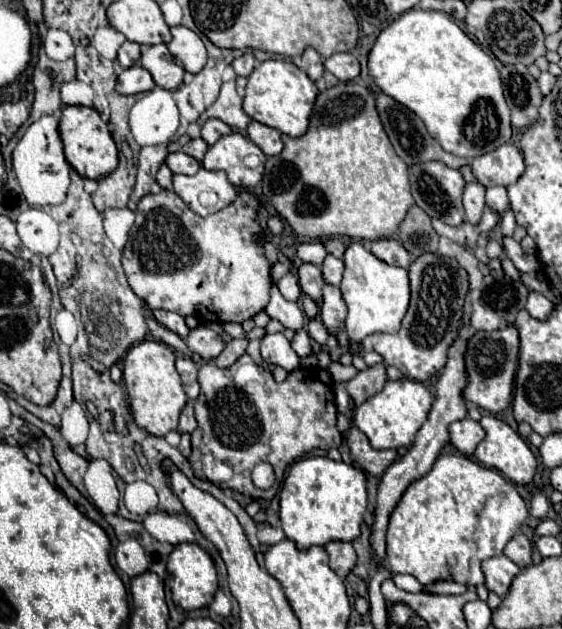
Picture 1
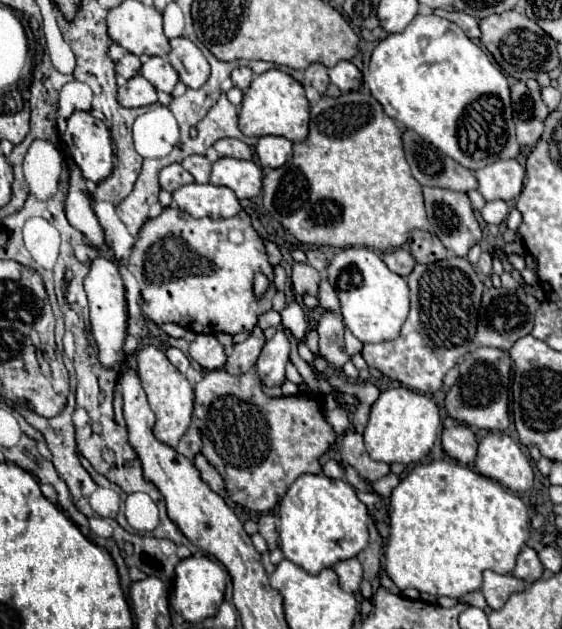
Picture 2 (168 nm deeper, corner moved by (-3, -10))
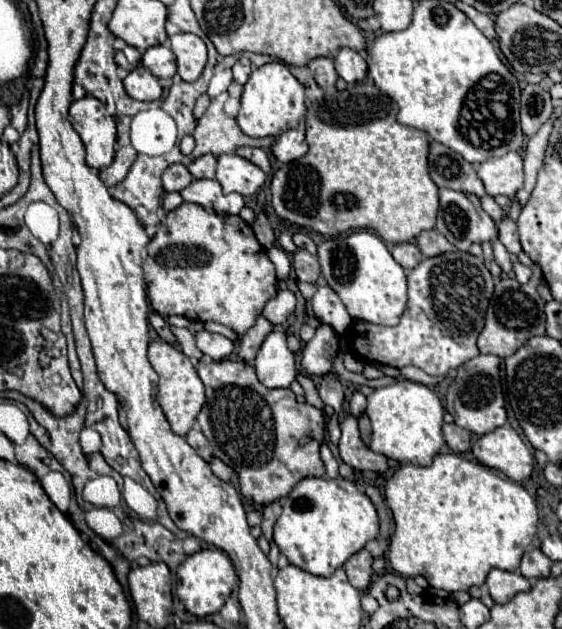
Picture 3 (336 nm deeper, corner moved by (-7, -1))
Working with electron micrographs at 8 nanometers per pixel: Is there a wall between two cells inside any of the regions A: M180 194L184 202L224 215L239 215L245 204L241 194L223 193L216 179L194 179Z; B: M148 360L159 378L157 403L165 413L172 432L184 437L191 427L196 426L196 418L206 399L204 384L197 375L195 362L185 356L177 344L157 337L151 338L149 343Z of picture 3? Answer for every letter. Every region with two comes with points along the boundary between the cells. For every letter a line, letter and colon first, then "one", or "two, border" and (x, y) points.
A: one
B: one

